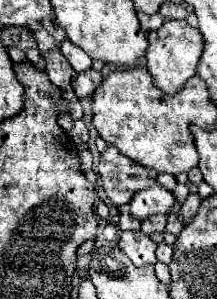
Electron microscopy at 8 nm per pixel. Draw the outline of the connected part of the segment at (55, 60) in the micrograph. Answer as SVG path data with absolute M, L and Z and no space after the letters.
M52 50L52 52L48 52L48 56L44 56L44 60L46 60L46 74L52 80L52 84L66 88L64 98L74 100L76 98L72 92L74 88L70 84L72 84L72 80L76 80L78 74L74 72L74 68L70 68L68 60L64 60L64 54L60 54L58 50Z

